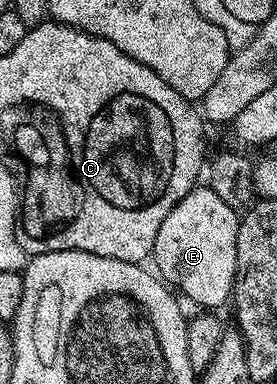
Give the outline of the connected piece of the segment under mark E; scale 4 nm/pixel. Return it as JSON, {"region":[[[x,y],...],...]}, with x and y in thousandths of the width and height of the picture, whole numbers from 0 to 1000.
{"region":[[[715,479],[697,487],[617,552],[574,583],[574,615],[560,615],[560,635],[545,664],[549,690],[563,711],[628,758],[690,771],[690,781],[726,792],[736,802],[783,802],[830,784],[841,771],[841,734],[856,724],[856,583],[863,557],[845,539],[819,534],[776,500],[762,500],[751,482]]]}

